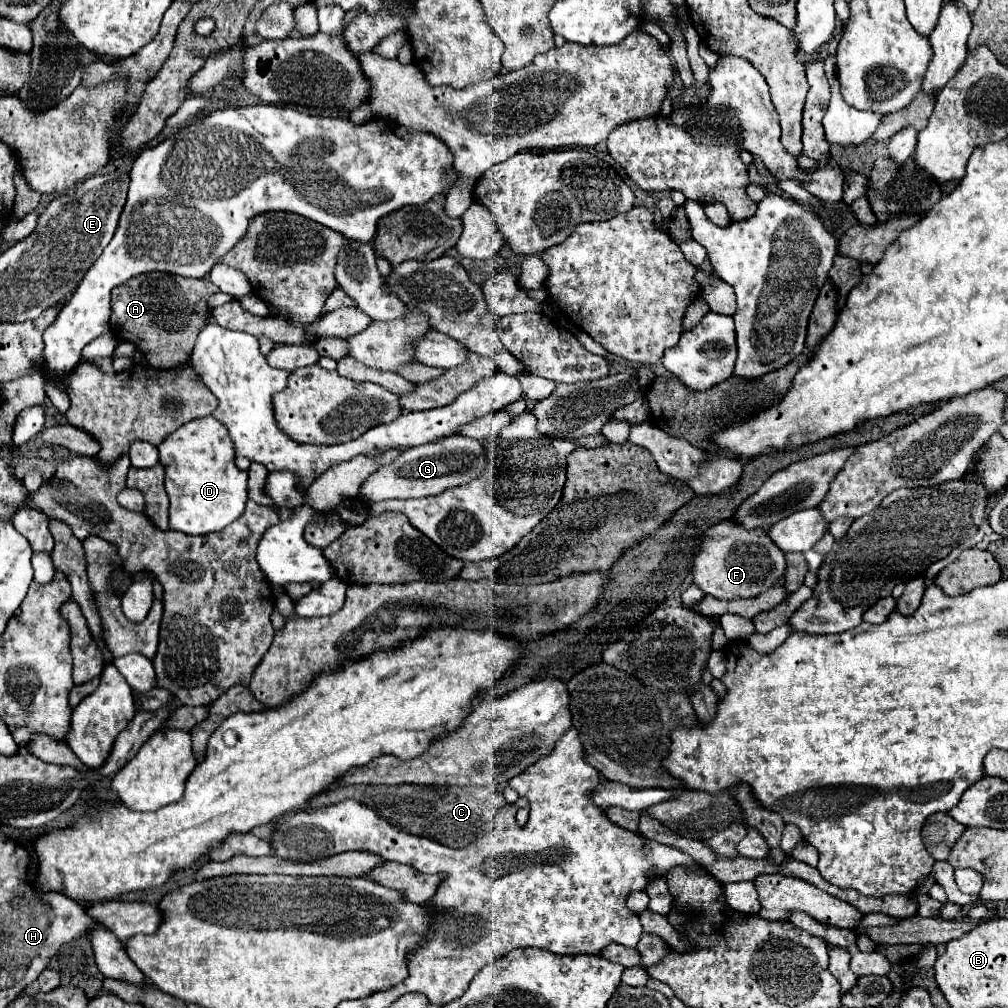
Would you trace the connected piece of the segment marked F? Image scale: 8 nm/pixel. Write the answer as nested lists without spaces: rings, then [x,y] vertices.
[[[733,519],[709,527],[693,561],[693,583],[717,599],[749,599],[777,585],[785,575],[785,553],[771,543],[767,531],[769,525],[747,531]]]

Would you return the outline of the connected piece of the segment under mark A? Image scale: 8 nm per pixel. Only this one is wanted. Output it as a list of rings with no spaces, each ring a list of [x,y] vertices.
[[[143,273],[127,279],[111,291],[111,333],[121,341],[135,343],[145,353],[145,359],[155,369],[177,369],[185,365],[197,333],[207,325],[207,297],[219,289],[209,279],[187,279],[169,273]]]

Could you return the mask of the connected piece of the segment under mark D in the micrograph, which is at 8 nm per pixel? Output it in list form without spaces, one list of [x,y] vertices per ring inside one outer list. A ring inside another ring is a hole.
[[[199,417],[167,435],[159,449],[159,463],[165,467],[165,491],[169,495],[169,525],[175,531],[203,535],[221,531],[245,509],[247,471],[235,465],[235,447],[217,419]]]

